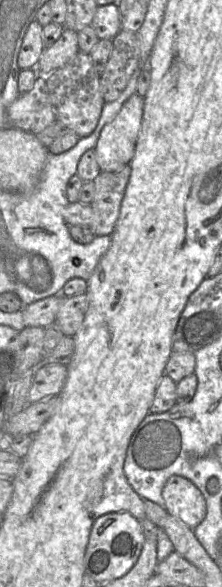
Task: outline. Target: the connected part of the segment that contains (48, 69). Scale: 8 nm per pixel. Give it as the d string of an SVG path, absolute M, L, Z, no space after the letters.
M64 28L60 38L53 45L44 48L35 69L38 74L47 76L65 66L79 51L77 32Z

